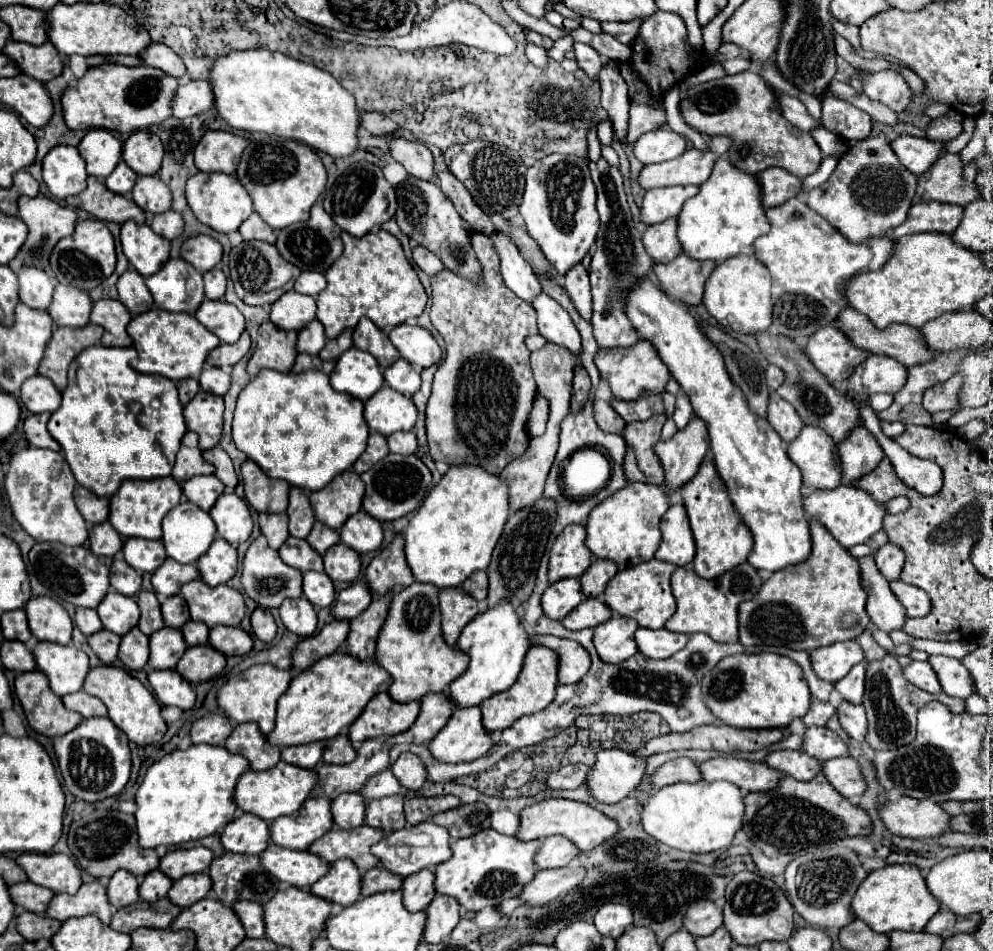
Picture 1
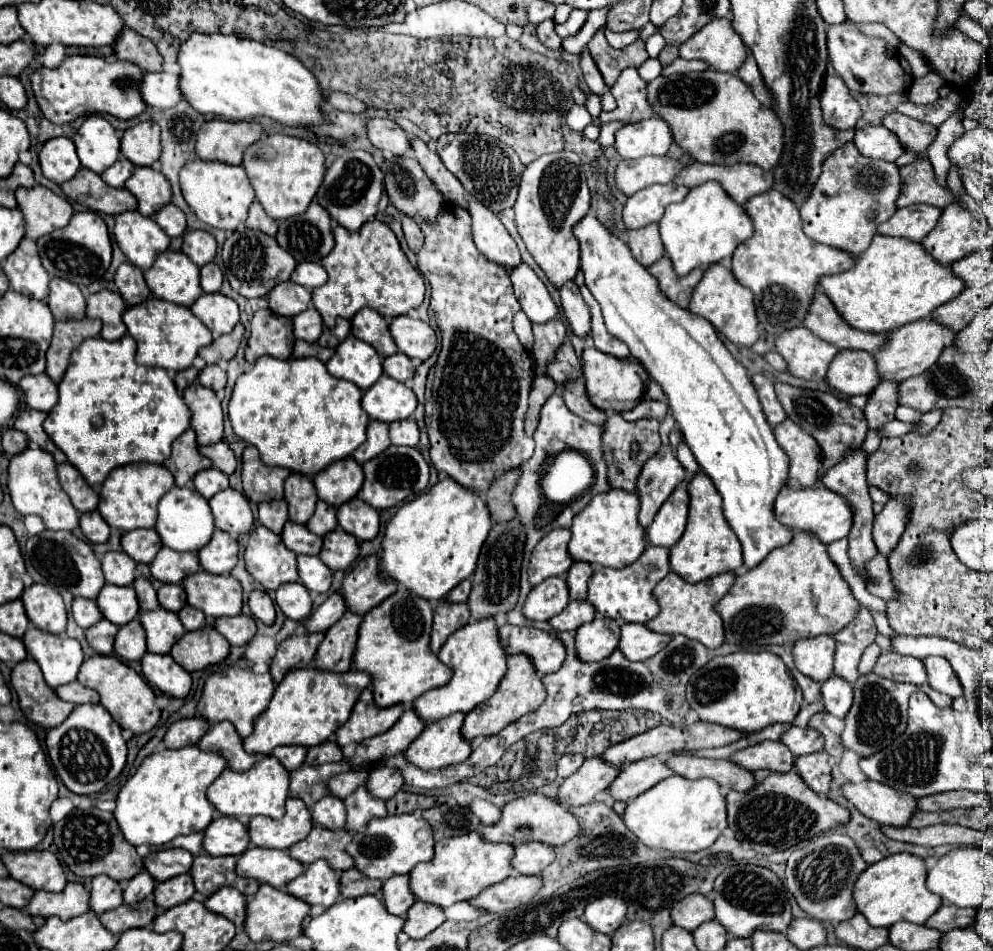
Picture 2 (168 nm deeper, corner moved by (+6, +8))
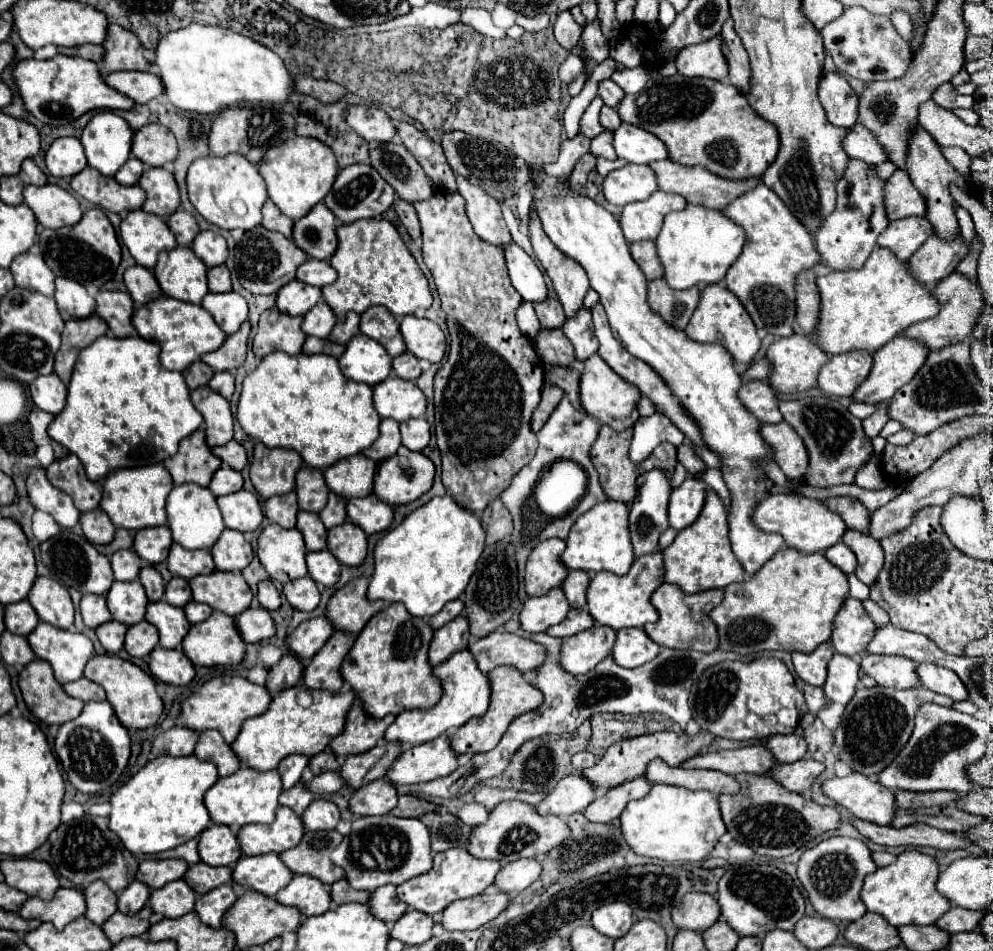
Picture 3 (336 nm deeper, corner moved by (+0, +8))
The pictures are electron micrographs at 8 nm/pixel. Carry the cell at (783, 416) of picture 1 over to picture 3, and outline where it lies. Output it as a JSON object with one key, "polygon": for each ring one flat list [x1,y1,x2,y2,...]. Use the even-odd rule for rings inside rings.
{"polygon":[[745,381,739,389,741,403,761,421,761,423,779,423,783,415,779,413,777,393,763,381]]}

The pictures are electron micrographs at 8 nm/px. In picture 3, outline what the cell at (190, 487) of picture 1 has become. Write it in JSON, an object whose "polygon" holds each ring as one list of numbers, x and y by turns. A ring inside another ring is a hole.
{"polygon":[[223,465,223,467,215,473,215,477,211,479,211,485,209,485,211,493,217,495,217,497,219,497,219,495,235,493,235,491,239,491,241,487,243,487,241,473,235,471,235,469,231,469,229,465]]}

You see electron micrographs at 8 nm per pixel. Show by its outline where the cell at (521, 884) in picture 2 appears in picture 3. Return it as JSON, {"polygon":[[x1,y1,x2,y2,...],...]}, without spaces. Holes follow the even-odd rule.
{"polygon":[[485,891,479,897,453,901,443,911,441,925,445,929,455,929,455,931,479,929,481,925,501,915,509,907,509,903,511,903,511,895,497,891]]}

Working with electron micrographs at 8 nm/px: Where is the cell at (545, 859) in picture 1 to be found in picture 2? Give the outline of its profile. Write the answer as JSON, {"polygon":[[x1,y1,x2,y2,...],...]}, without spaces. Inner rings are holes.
{"polygon":[[541,843,519,845,511,859,511,867,519,875,539,875,553,861,553,847]]}

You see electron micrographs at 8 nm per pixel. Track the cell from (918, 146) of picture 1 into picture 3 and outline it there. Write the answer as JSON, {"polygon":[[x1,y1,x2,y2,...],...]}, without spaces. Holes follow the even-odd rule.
{"polygon":[[859,123,851,127,849,135,843,141,843,147,849,157,861,159,871,165,881,165,889,159,889,153,883,147,883,143,867,127,863,127]]}

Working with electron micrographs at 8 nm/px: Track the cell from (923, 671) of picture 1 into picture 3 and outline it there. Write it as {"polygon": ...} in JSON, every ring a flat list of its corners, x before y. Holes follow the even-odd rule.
{"polygon":[[863,655,861,671,877,681,881,687,893,689,911,689,919,685,917,663,909,657,891,657,891,655]]}

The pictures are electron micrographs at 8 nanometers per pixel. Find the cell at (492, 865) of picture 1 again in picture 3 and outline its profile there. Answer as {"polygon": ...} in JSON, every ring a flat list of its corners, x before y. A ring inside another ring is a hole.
{"polygon":[[463,847,447,849,443,853,435,853,431,871,423,873,419,877,413,877,411,881,405,881,403,885,399,885,397,897,403,903,407,903,409,909,417,909,417,911,423,911,427,915,437,915,451,901,481,895,487,887,491,887,495,883,499,869,501,869,499,861,491,861,491,859,481,861,477,857,471,857,471,853,467,853,467,849,463,849]]}

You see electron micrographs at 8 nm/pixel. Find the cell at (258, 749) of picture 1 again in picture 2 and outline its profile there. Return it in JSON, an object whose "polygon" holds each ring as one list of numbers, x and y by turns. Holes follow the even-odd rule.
{"polygon":[[229,721,215,723,197,743,199,749,203,751,213,751,225,757,227,767,233,771,245,771,255,763,255,757,245,753,243,749,243,739,237,737,237,731]]}

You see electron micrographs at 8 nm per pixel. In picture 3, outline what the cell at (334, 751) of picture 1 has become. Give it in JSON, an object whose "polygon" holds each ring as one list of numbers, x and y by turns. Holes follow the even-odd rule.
{"polygon":[[323,751,323,753,317,753,315,757,311,757,311,761,309,761,309,767,311,767,311,771,313,771,313,775,319,775,319,773,323,773,323,771,339,771,339,761,337,761,337,757,333,755,333,751]]}

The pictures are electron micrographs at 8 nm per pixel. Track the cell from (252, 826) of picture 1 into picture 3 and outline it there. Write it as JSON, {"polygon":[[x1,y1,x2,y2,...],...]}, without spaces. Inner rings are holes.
{"polygon":[[211,825,199,837,199,855,207,865,235,865,243,853,239,853,239,841,225,825]]}

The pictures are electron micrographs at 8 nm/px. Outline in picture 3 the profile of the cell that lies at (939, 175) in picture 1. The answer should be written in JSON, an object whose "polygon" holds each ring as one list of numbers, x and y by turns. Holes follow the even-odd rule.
{"polygon":[[897,169,887,179,885,207,887,207,887,217,891,221,925,213,923,197,919,197,919,191,915,189,915,185,911,185,909,173,905,169]]}

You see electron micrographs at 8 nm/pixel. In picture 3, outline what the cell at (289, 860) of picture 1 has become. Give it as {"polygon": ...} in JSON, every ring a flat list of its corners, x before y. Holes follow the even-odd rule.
{"polygon":[[267,853,263,857,241,857,233,865,233,881,251,887,259,893,275,897,283,887,289,885,293,873,287,871,279,855]]}

